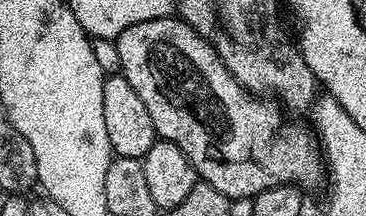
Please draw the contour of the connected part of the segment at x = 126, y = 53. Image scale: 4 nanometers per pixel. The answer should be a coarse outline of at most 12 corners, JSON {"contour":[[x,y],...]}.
{"contour":[[177,16],[116,40],[120,73],[231,200],[323,185],[282,122]]}

